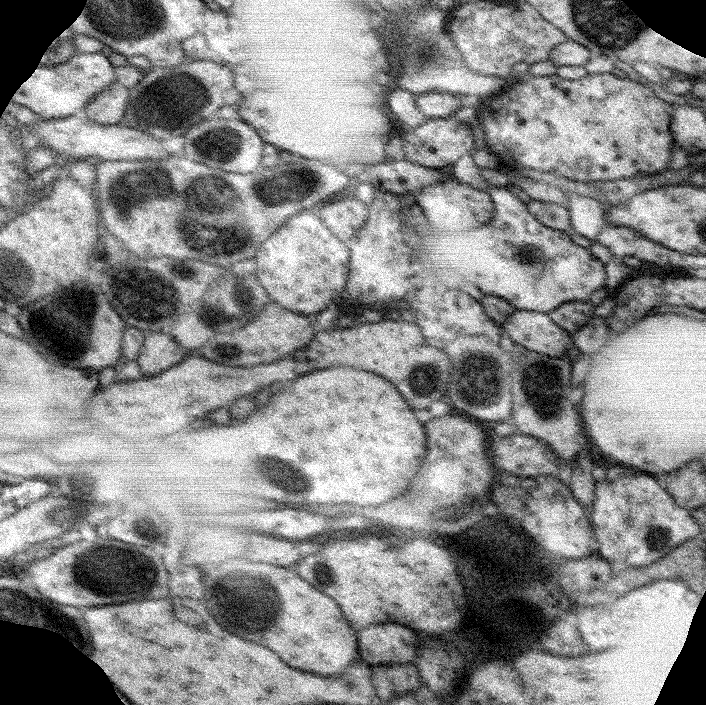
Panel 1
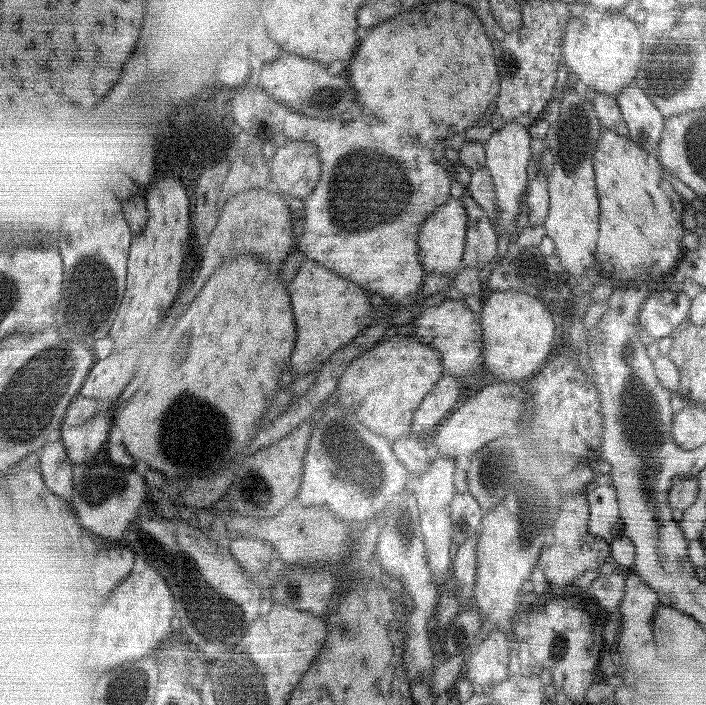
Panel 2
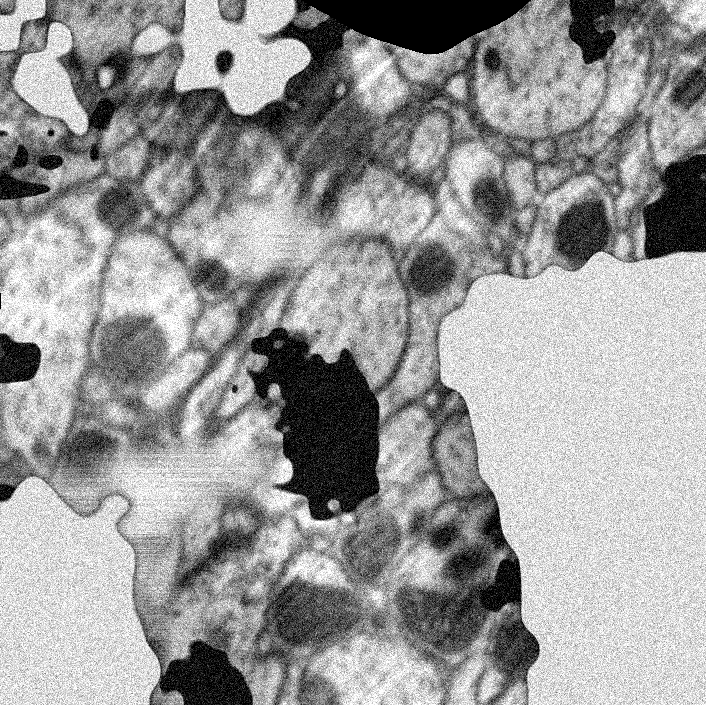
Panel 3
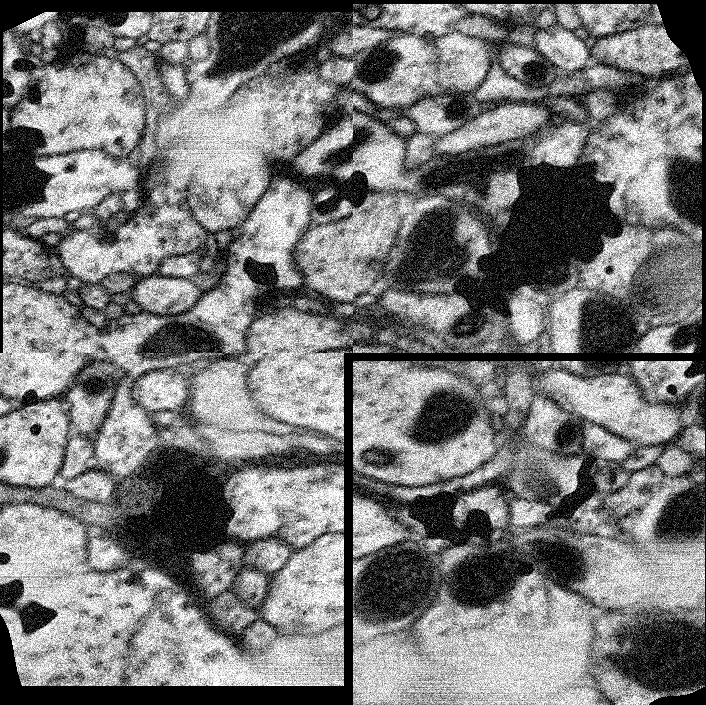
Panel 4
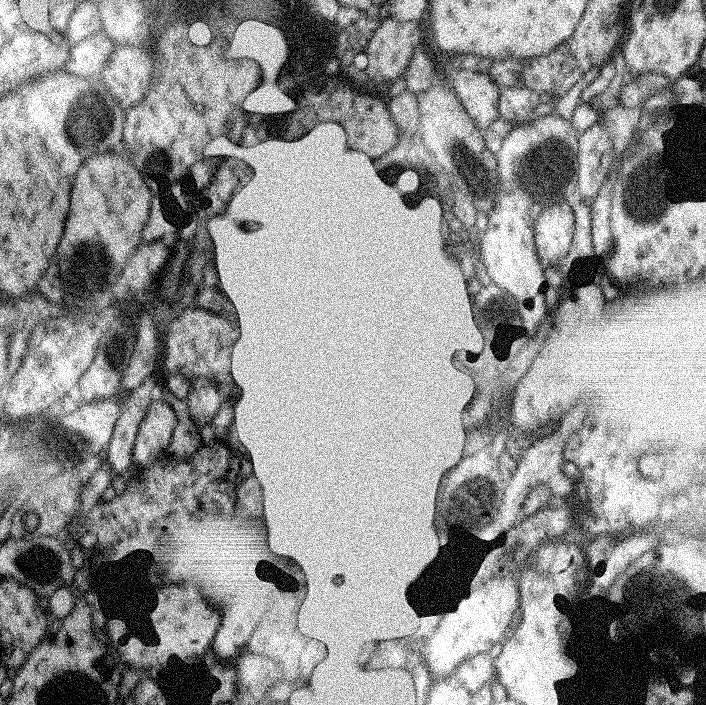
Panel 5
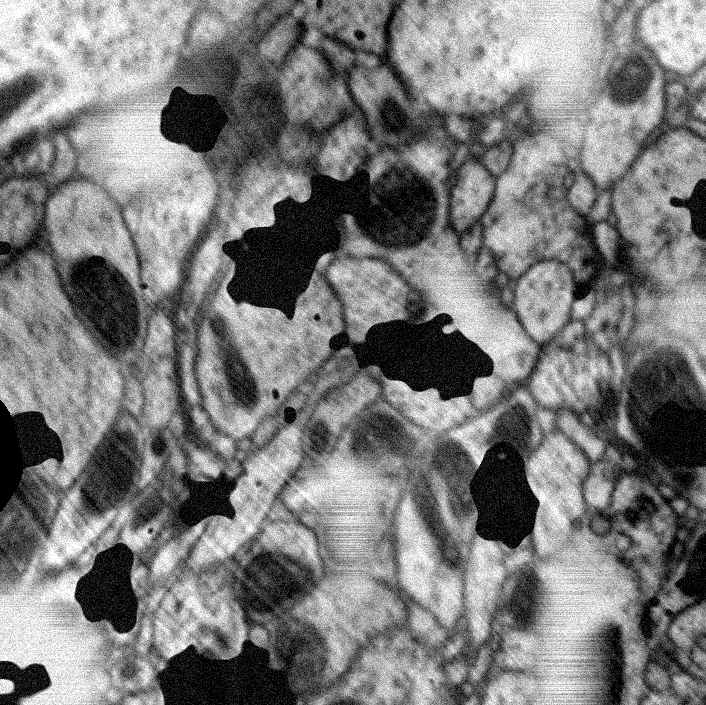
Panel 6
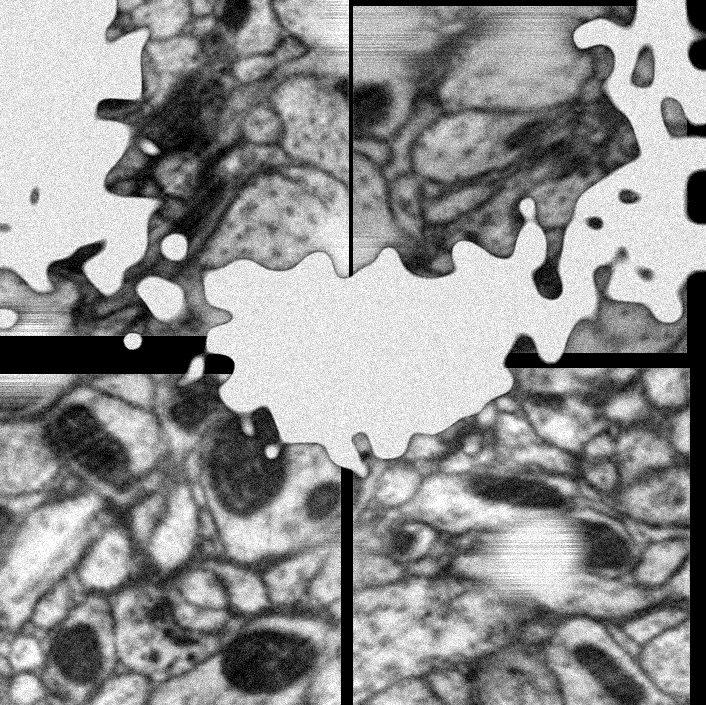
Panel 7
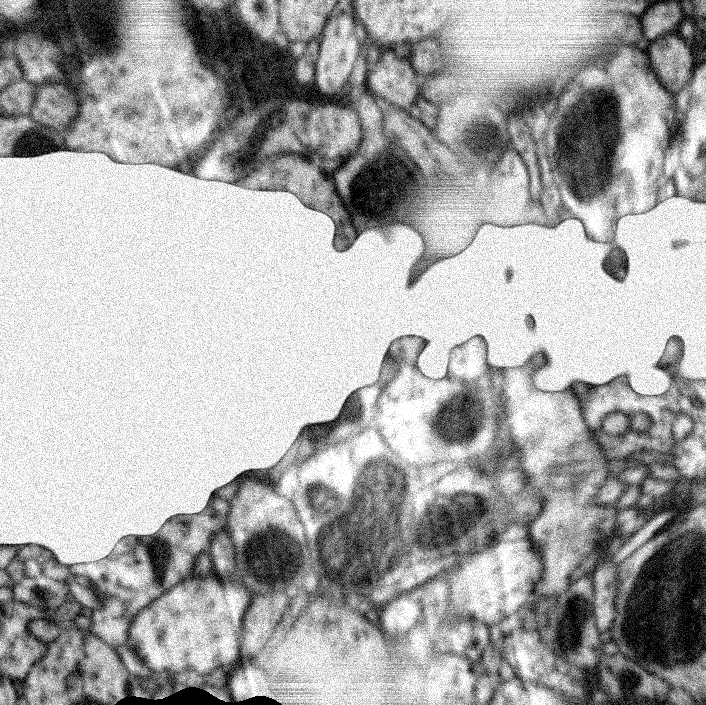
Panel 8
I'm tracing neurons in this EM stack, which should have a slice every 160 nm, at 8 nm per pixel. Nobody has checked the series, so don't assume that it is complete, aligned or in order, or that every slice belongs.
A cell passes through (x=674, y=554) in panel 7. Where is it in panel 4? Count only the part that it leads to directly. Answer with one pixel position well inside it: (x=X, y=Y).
(x=491, y=177)

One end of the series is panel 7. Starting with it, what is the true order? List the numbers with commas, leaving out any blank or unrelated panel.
7, 2, 4, 6, 1, 3, 5, 8

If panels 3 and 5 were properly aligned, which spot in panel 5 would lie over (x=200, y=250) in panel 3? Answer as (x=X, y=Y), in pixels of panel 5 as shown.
(x=154, y=155)

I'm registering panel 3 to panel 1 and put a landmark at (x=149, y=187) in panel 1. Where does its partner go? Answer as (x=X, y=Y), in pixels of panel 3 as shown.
(x=466, y=615)

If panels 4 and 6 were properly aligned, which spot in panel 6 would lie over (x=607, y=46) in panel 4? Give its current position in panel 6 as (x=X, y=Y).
(x=524, y=698)

